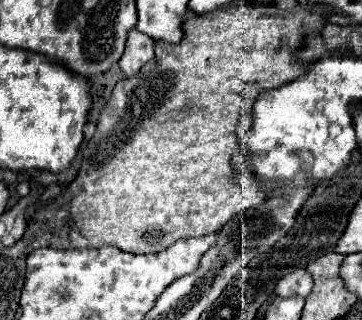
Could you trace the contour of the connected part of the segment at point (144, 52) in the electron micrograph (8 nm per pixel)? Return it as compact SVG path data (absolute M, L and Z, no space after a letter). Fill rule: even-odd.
M131 29L127 45L125 45L125 53L119 59L121 73L125 77L137 75L139 69L153 57L153 47L155 47L155 41L151 37L139 33L137 29Z

